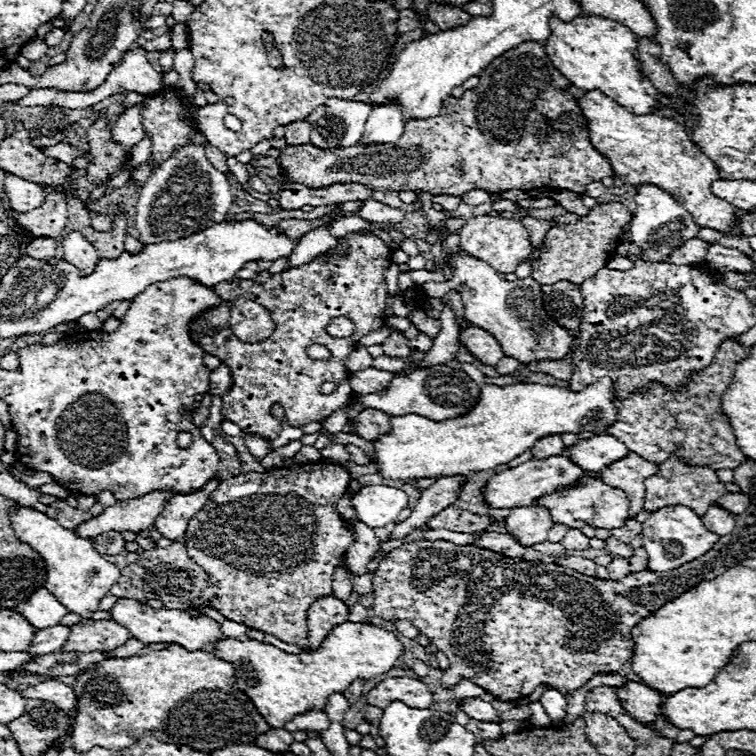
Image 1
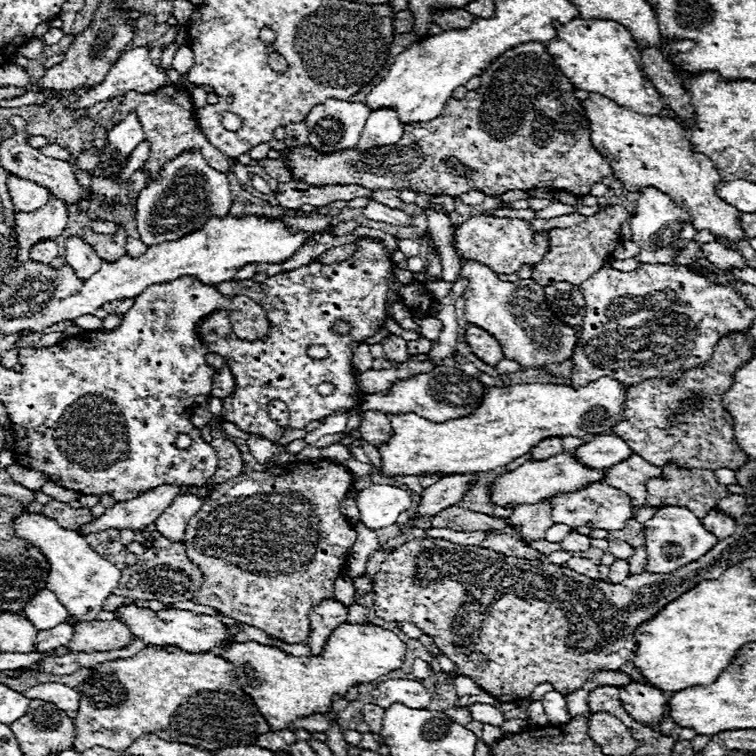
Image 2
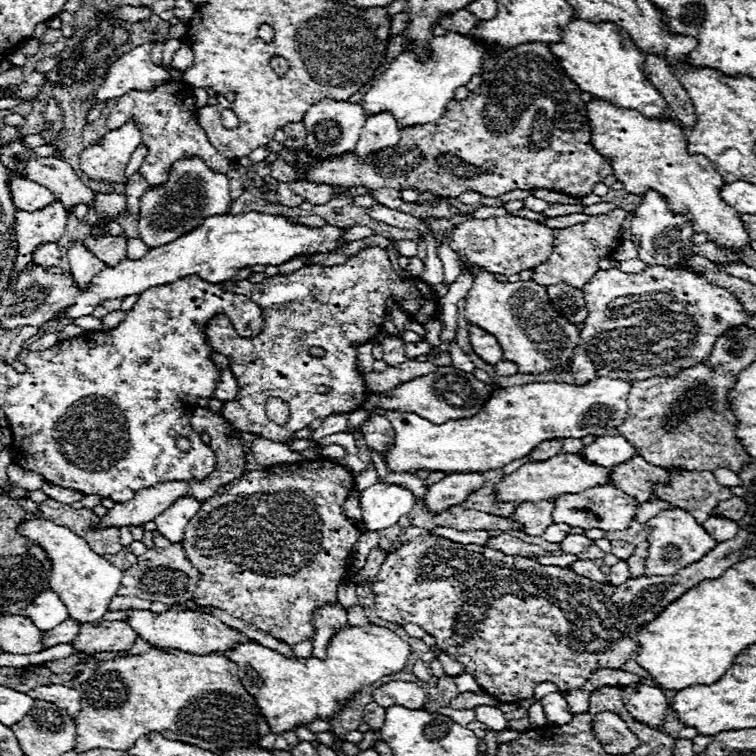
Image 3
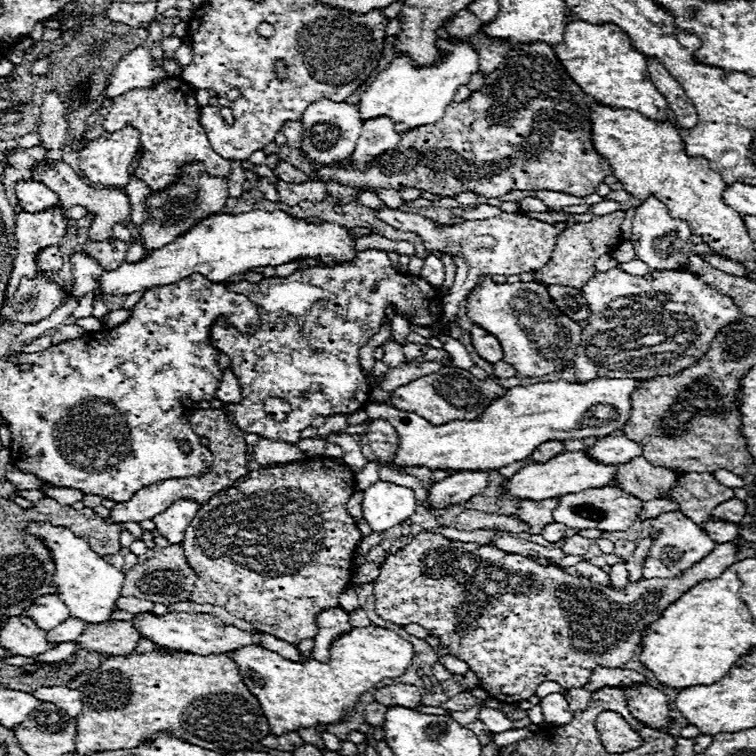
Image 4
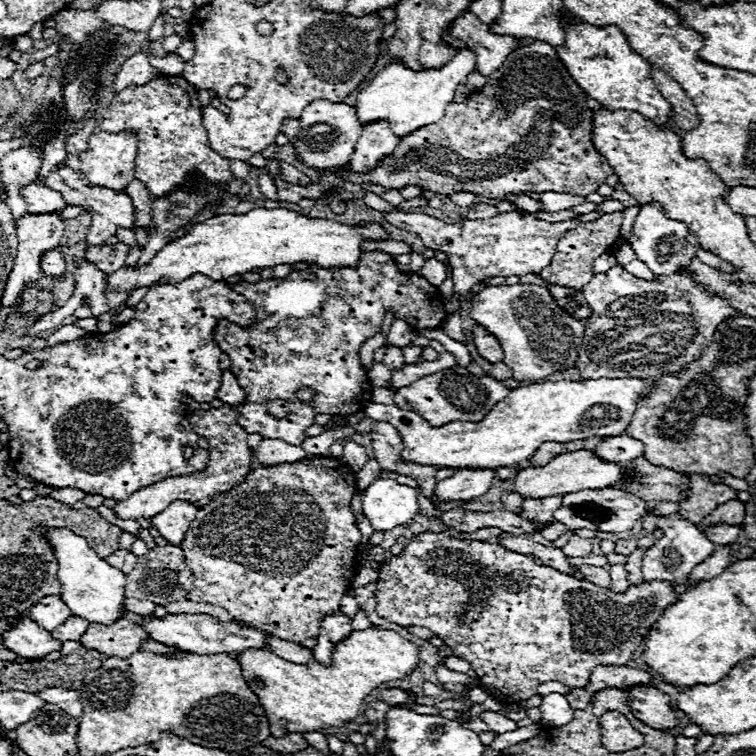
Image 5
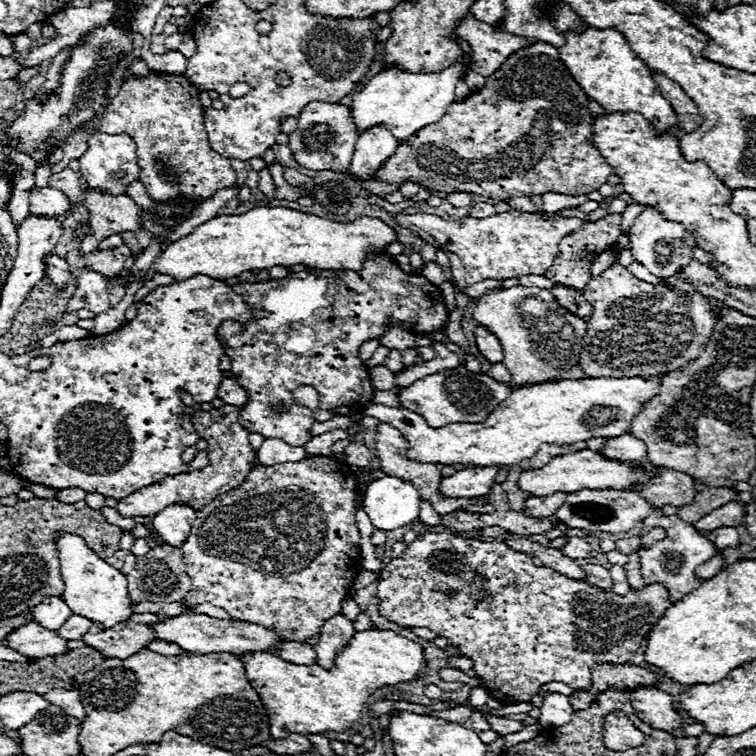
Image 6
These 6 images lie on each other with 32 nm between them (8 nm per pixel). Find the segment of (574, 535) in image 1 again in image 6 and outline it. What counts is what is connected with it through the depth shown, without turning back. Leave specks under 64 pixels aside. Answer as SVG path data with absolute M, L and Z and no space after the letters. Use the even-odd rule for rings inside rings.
M572 536L568 540L568 544L562 548L562 552L566 552L566 556L570 556L572 560L574 558L588 558L590 556L590 544L586 542L586 538Z

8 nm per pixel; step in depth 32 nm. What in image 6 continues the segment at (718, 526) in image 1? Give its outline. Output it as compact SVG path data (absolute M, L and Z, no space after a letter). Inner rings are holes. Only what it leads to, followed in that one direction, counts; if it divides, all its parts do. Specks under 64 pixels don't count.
M734 526L718 528L714 532L708 532L706 538L710 542L714 542L716 548L734 548L734 546L738 546L738 530Z

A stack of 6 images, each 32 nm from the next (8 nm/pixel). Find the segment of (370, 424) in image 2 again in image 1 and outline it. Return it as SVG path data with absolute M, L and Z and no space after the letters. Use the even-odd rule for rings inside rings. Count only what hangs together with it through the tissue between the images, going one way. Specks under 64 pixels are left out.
M366 408L356 416L354 430L358 436L362 436L366 440L374 440L374 438L390 432L390 416L380 410Z

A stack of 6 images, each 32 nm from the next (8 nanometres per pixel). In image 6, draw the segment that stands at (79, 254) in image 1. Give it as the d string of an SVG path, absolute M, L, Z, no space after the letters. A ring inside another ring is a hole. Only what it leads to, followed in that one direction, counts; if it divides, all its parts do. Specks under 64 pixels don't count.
M82 268L76 276L76 292L74 296L68 300L64 314L70 314L74 310L80 308L90 308L94 312L94 316L110 310L110 302L108 302L108 280L100 274L94 272L90 268Z

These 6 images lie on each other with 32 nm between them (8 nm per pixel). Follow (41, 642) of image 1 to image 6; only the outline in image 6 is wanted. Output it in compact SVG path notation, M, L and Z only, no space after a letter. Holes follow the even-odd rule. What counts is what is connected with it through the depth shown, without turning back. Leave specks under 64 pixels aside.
M72 614L70 620L66 620L66 624L62 624L62 628L58 628L58 636L62 636L64 640L80 640L90 628L90 620L84 620L82 616Z

